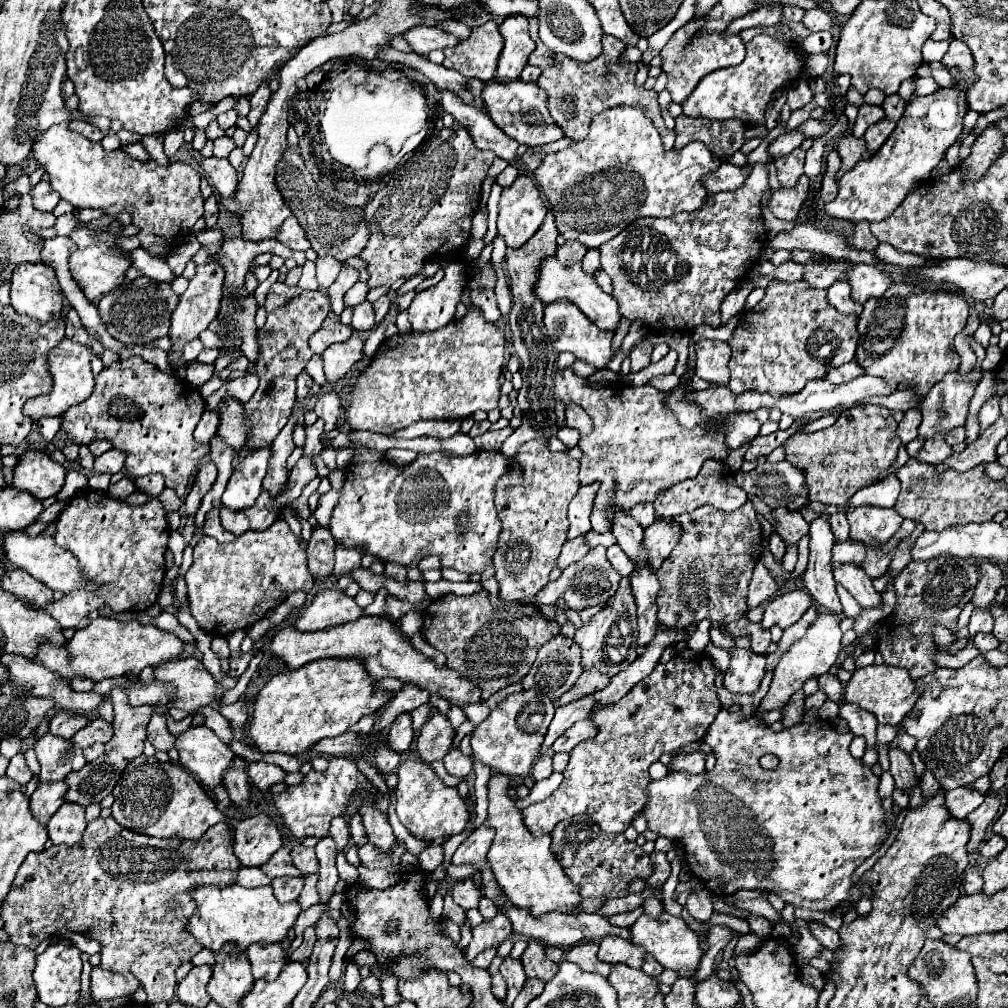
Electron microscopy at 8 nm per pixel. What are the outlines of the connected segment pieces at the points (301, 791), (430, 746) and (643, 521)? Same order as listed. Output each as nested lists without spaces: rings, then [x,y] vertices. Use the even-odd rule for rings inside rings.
[[[331,759],[329,769],[325,773],[311,771],[305,775],[305,781],[297,787],[289,787],[285,793],[275,795],[275,805],[285,821],[285,825],[291,829],[291,833],[297,839],[303,839],[307,835],[313,837],[323,837],[329,833],[329,823],[335,815],[341,815],[349,795],[355,793],[357,789],[371,789],[367,777],[357,769],[357,765],[351,759]]]
[[[433,713],[429,721],[421,727],[417,738],[417,751],[420,758],[427,763],[442,760],[453,743],[455,731],[447,717]]]
[[[637,503],[631,511],[631,517],[645,529],[655,521],[655,509],[651,503]]]

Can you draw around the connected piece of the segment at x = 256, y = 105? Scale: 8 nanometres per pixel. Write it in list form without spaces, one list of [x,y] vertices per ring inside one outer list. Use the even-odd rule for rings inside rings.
[[[261,85],[261,87],[257,89],[257,93],[251,95],[251,99],[249,99],[249,101],[251,101],[251,111],[249,111],[249,115],[247,115],[251,127],[257,127],[259,119],[261,119],[261,113],[265,111],[265,105],[267,105],[269,97],[271,97],[269,85]]]

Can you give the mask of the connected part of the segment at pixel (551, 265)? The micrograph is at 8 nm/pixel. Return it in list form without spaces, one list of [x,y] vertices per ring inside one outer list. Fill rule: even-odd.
[[[545,257],[545,261],[541,261],[541,269],[537,271],[537,285],[535,285],[535,295],[541,299],[543,305],[549,305],[549,301],[561,301],[561,299],[567,299],[569,303],[577,305],[595,325],[599,325],[601,329],[607,329],[607,331],[615,331],[617,329],[617,323],[621,319],[619,315],[619,305],[617,301],[605,293],[591,275],[587,275],[583,269],[581,269],[581,263],[579,261],[573,261],[569,267],[559,263],[557,257]]]

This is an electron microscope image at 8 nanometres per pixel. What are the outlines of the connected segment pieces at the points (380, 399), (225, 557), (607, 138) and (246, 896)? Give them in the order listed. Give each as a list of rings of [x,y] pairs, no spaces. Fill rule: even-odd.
[[[471,305],[465,317],[451,321],[439,331],[397,333],[379,347],[369,367],[359,373],[347,405],[347,421],[351,429],[367,429],[389,435],[395,429],[409,427],[421,419],[465,419],[475,411],[491,411],[499,401],[499,375],[505,363],[505,335],[497,323],[485,321],[483,313]]]
[[[279,519],[269,529],[243,533],[229,545],[221,545],[213,537],[203,535],[195,545],[193,565],[185,573],[185,583],[189,589],[189,609],[199,627],[211,637],[227,637],[237,629],[249,629],[255,621],[263,619],[271,609],[275,609],[283,597],[295,591],[311,591],[313,575],[307,567],[305,549],[299,547],[299,541],[289,525]]]
[[[621,105],[595,115],[589,135],[583,141],[577,141],[559,153],[545,155],[533,175],[555,213],[559,233],[565,239],[581,241],[587,247],[601,247],[621,233],[621,223],[627,225],[637,217],[671,217],[681,211],[701,209],[709,197],[709,191],[701,181],[717,165],[721,165],[721,159],[713,157],[699,141],[691,141],[683,149],[663,151],[661,135],[653,121],[645,117],[641,109]]]
[[[271,885],[265,887],[199,887],[193,891],[193,899],[197,901],[197,909],[189,919],[187,929],[195,935],[195,939],[211,949],[219,951],[223,943],[237,943],[239,949],[247,949],[251,943],[281,943],[287,939],[289,929],[295,925],[297,915],[301,913],[301,903],[279,903],[273,897]]]

